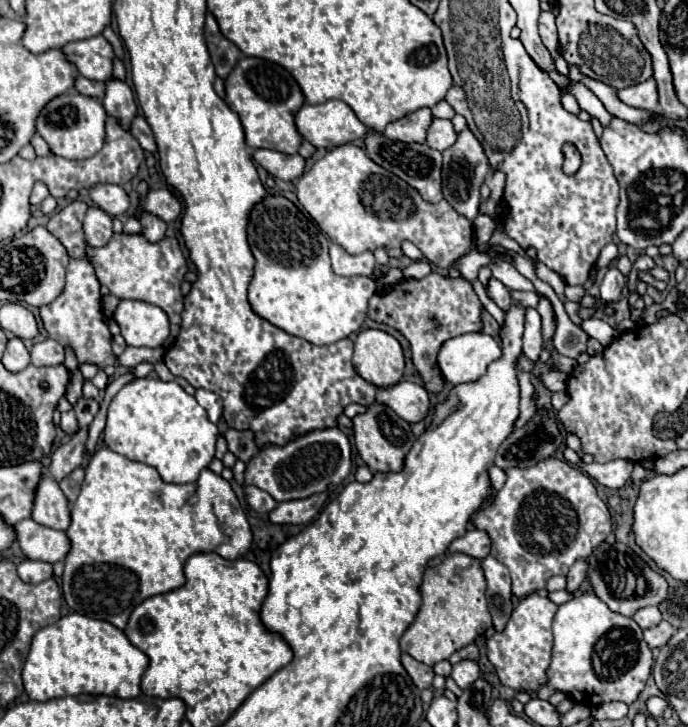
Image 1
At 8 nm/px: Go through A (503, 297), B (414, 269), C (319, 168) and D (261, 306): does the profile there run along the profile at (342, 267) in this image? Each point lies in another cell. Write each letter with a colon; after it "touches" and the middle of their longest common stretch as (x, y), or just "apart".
A: apart
B: apart
C: touches (348, 252)
D: touches (339, 274)

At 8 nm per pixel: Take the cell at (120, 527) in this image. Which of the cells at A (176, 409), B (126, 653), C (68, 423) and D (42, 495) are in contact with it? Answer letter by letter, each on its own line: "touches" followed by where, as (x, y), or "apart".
A: touches (152, 466)
B: touches (97, 618)
C: apart
D: touches (69, 518)

